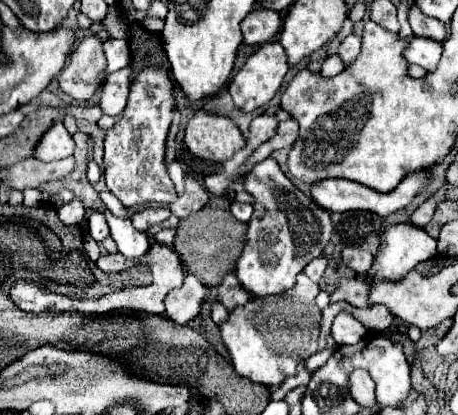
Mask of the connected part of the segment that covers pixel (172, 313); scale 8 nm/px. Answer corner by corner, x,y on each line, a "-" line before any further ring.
194,275
184,277
184,285
164,299
166,303
166,317
176,325
186,325
192,321
200,311
202,303
210,297
210,289
200,283

